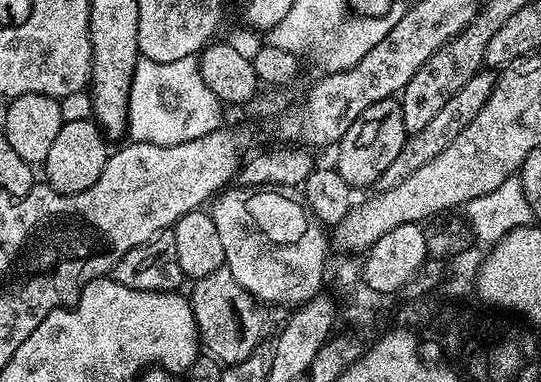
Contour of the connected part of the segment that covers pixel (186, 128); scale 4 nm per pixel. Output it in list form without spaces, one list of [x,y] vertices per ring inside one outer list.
[[[140,57],[137,68],[133,72],[133,84],[129,92],[129,112],[127,113],[127,134],[130,141],[148,142],[158,146],[169,144],[185,144],[185,140],[197,140],[209,132],[220,129],[224,107],[209,92],[205,80],[201,80],[198,57],[185,60],[169,60],[169,64],[154,62]]]

